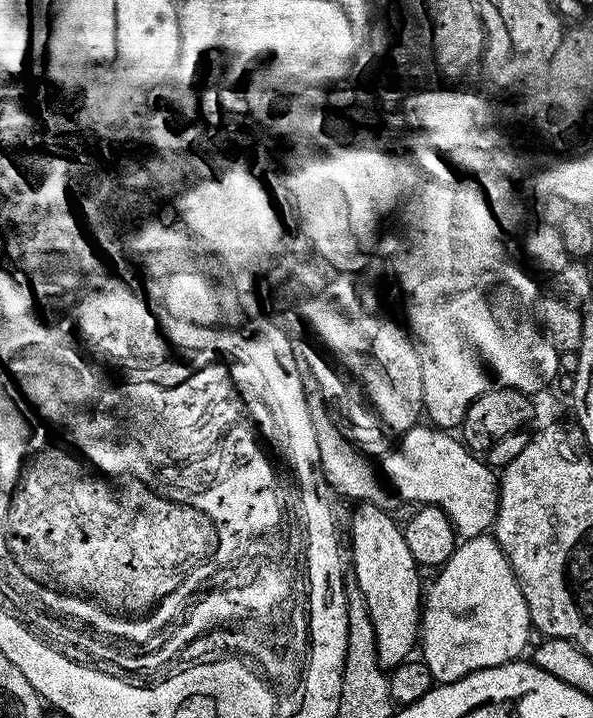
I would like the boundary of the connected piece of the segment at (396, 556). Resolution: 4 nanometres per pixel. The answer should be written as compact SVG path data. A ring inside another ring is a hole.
M366 512L356 528L354 551L358 558L358 578L370 610L376 661L385 674L391 674L394 666L407 660L420 647L426 580L420 577L422 565L414 550L410 550L403 527L399 523L396 525L387 512Z

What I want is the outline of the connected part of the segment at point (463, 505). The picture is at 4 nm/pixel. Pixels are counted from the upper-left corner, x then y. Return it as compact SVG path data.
M420 430L415 435L407 437L404 449L400 452L400 457L394 465L394 477L397 484L405 493L421 492L419 495L424 498L439 498L451 507L457 520L465 529L475 530L478 528L491 528L498 516L499 494L502 493L500 482L501 473L494 468L485 466L484 461L472 456L464 449L464 444L460 440L455 440L447 431L428 432Z

